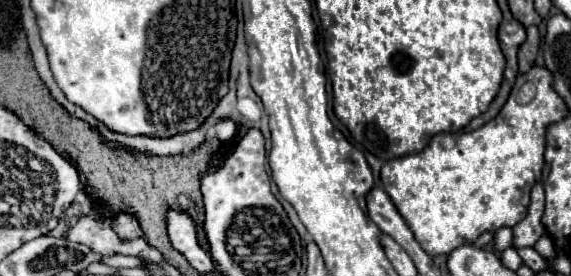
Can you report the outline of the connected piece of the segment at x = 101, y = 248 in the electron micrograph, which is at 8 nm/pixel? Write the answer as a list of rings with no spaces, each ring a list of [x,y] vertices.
[[[81,216],[67,232],[67,240],[81,242],[89,248],[93,248],[101,256],[111,256],[111,254],[133,254],[147,258],[151,252],[151,246],[147,244],[145,238],[133,240],[133,244],[125,244],[117,240],[117,234],[111,228],[105,228],[103,224],[97,224],[91,216]]]

